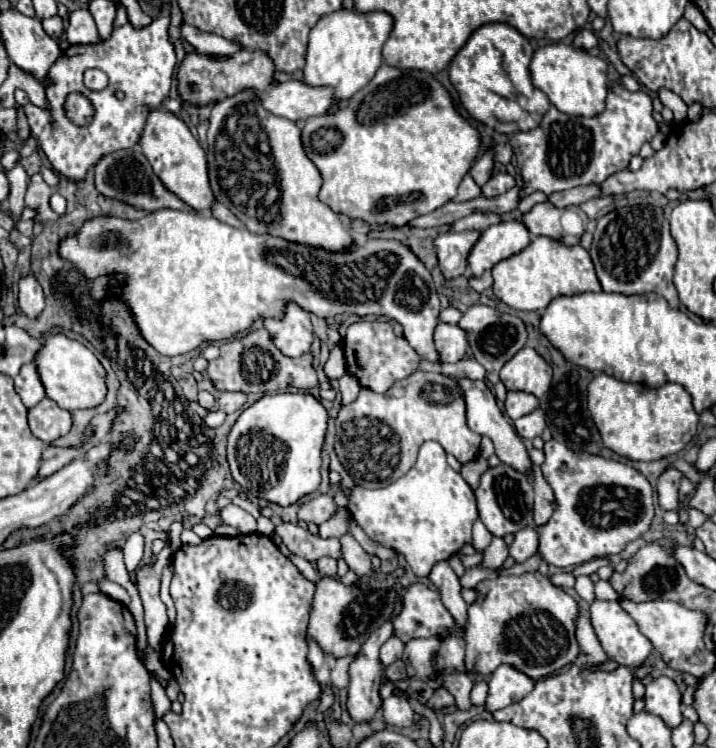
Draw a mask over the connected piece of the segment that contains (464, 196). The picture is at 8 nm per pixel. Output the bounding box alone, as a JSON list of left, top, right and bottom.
[455,173,481,201]

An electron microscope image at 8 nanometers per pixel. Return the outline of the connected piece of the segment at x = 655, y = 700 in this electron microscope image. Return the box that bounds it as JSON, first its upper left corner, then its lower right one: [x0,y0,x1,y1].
[645,677,683,727]

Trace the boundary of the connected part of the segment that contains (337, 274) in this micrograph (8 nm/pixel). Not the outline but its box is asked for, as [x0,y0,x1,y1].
[59,209,441,361]

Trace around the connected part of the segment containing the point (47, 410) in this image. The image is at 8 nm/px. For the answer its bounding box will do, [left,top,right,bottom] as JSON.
[29,397,71,443]

